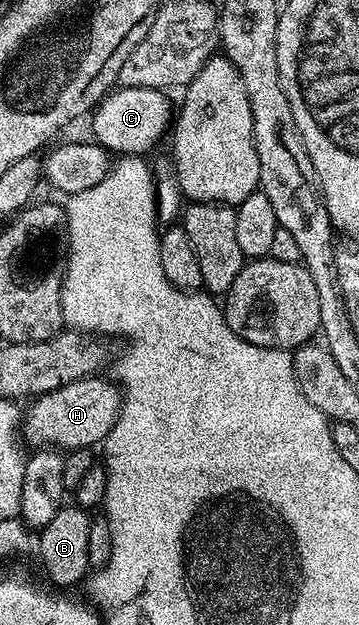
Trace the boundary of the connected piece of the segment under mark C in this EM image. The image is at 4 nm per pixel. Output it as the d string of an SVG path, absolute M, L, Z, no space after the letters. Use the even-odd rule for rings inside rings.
M119 87L107 94L90 114L94 144L112 155L147 155L163 132L173 125L173 105L168 94L149 87ZM95 136L95 137L94 137Z

